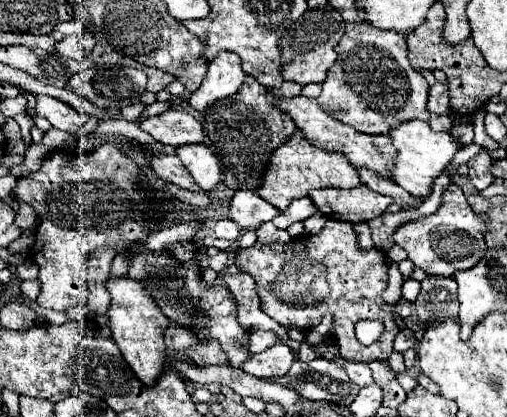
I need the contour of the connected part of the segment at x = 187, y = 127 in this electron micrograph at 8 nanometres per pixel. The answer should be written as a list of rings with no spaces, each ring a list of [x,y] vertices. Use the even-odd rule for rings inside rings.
[[[166,111],[154,117],[146,117],[138,121],[140,129],[150,133],[156,141],[172,147],[190,145],[190,143],[204,143],[202,125],[196,117],[184,111]]]

